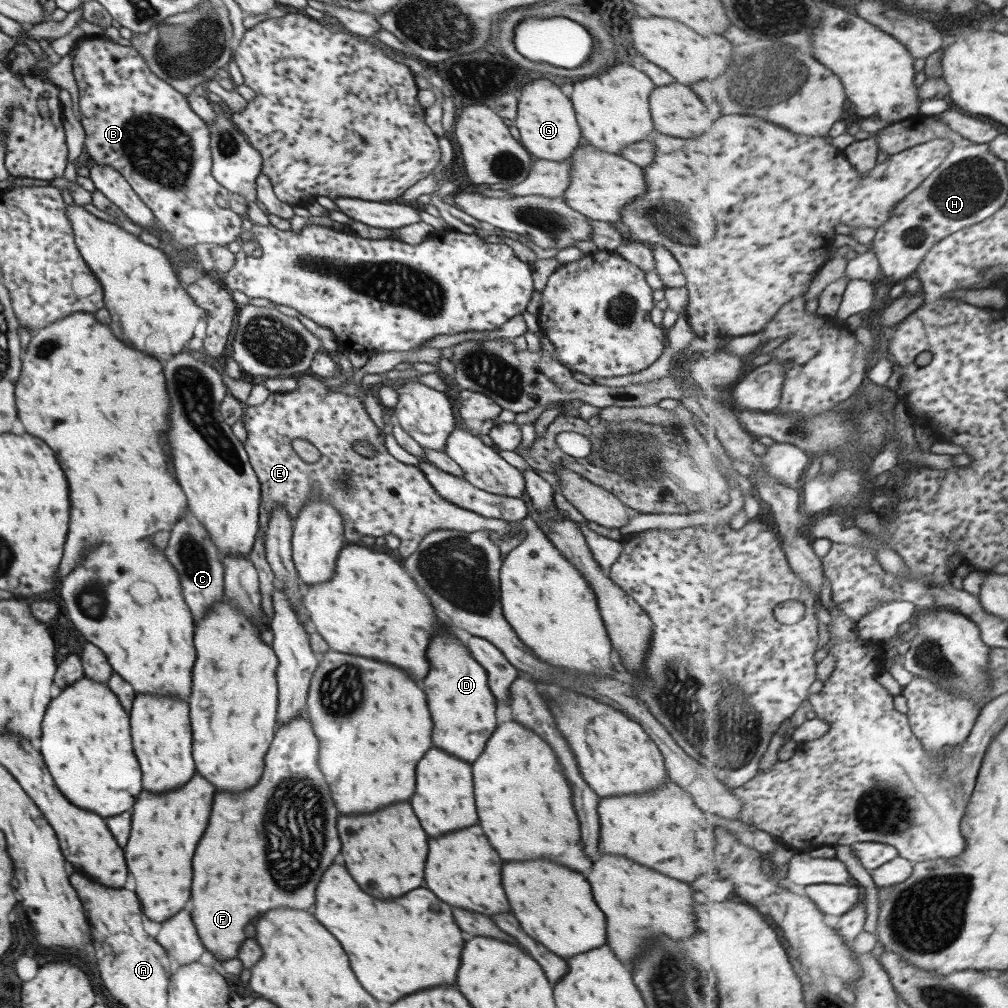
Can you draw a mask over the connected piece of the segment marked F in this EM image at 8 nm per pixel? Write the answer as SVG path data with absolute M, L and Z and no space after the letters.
M297 716L294 720L283 724L283 726L276 726L275 738L263 758L265 766L263 766L263 776L261 780L247 790L239 792L239 794L215 794L213 796L213 804L211 804L211 814L209 814L209 824L195 848L195 856L191 860L191 868L193 868L193 878L191 878L191 922L195 928L202 948L207 951L213 960L229 961L237 959L238 951L241 944L247 938L255 938L255 928L253 928L253 918L257 918L259 914L265 914L267 910L273 908L293 908L293 910L307 910L313 906L315 902L315 886L321 878L321 874L327 870L327 866L333 862L333 856L339 854L339 838L335 832L335 810L333 810L333 802L329 798L327 792L327 784L323 782L323 776L317 768L317 740L309 728L309 724Z

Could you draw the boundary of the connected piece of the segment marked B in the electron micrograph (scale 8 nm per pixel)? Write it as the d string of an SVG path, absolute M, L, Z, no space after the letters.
M85 37L85 41L77 43L77 48L72 50L73 55L71 59L71 67L73 73L73 79L75 79L75 85L77 85L77 95L79 95L79 122L84 130L84 152L83 160L86 162L92 162L94 164L103 164L103 166L111 166L121 174L127 181L127 184L131 186L133 192L149 207L151 214L155 217L158 224L164 229L167 234L167 239L171 243L178 243L182 246L195 246L197 244L216 244L226 245L233 240L241 240L244 237L241 231L242 216L232 212L229 208L221 208L215 203L215 196L223 198L230 198L230 194L219 184L216 180L213 180L211 176L211 151L209 151L209 130L208 126L203 123L200 118L189 108L187 99L176 89L171 88L164 80L159 80L149 68L139 52L135 48L130 46L121 46L115 44L104 37Z

